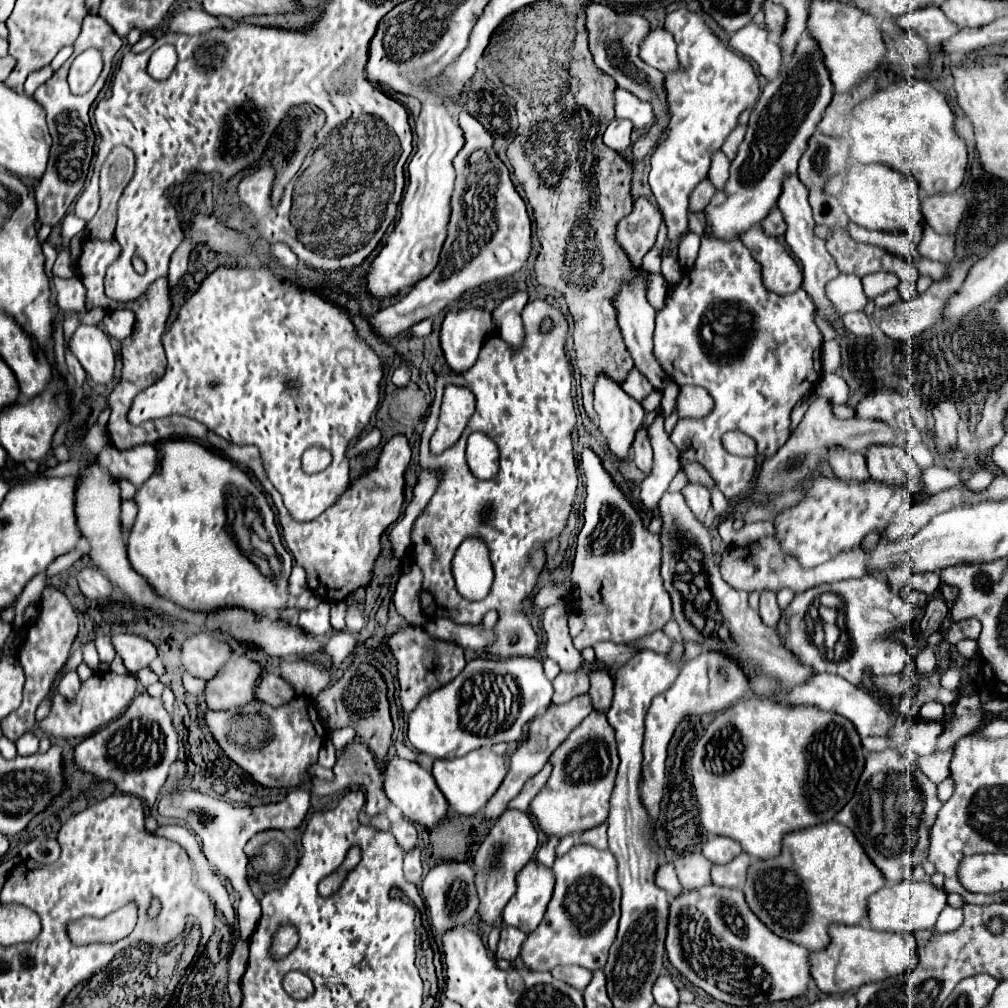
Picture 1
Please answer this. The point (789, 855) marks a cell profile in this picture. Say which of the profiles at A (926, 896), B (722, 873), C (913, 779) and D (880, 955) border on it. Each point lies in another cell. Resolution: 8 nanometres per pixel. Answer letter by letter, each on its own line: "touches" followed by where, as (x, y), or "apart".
A: touches (870, 895)
B: touches (746, 873)
C: touches (861, 847)
D: touches (828, 936)

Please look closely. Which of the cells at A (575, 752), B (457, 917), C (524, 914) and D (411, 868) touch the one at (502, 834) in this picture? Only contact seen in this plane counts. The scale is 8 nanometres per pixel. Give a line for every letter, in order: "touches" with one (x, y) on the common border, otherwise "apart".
A: touches (533, 820)
B: touches (475, 889)
C: touches (514, 891)
D: apart

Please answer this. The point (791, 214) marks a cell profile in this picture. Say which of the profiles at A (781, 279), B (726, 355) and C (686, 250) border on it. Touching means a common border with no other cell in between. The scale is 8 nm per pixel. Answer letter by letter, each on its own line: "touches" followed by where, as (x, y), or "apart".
A: touches (798, 264)
B: touches (810, 296)
C: apart

